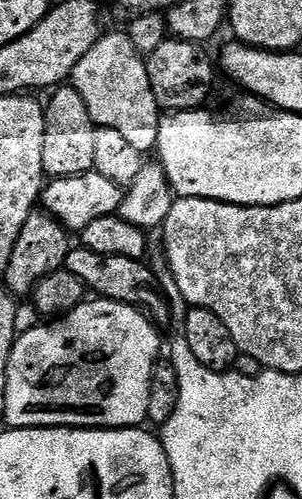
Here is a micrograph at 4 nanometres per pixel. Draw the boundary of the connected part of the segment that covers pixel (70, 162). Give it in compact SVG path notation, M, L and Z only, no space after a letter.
M59 85L49 92L50 100L45 100L44 110L44 165L43 176L50 179L67 179L73 175L83 175L85 171L94 170L95 138L98 127L84 105L84 97L73 85Z

